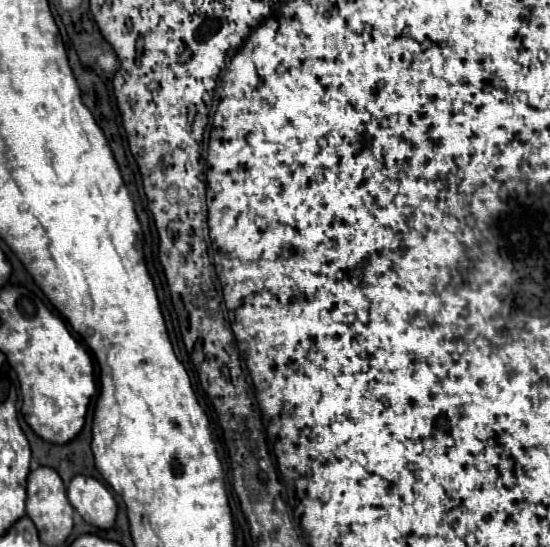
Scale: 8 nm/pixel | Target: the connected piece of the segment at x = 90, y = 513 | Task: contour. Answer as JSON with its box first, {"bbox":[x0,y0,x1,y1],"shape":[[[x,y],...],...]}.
{"bbox":[67,476,117,530],"shape":[[[75,476],[67,488],[69,502],[85,522],[99,530],[109,530],[115,524],[117,504],[111,492],[95,478]]]}

